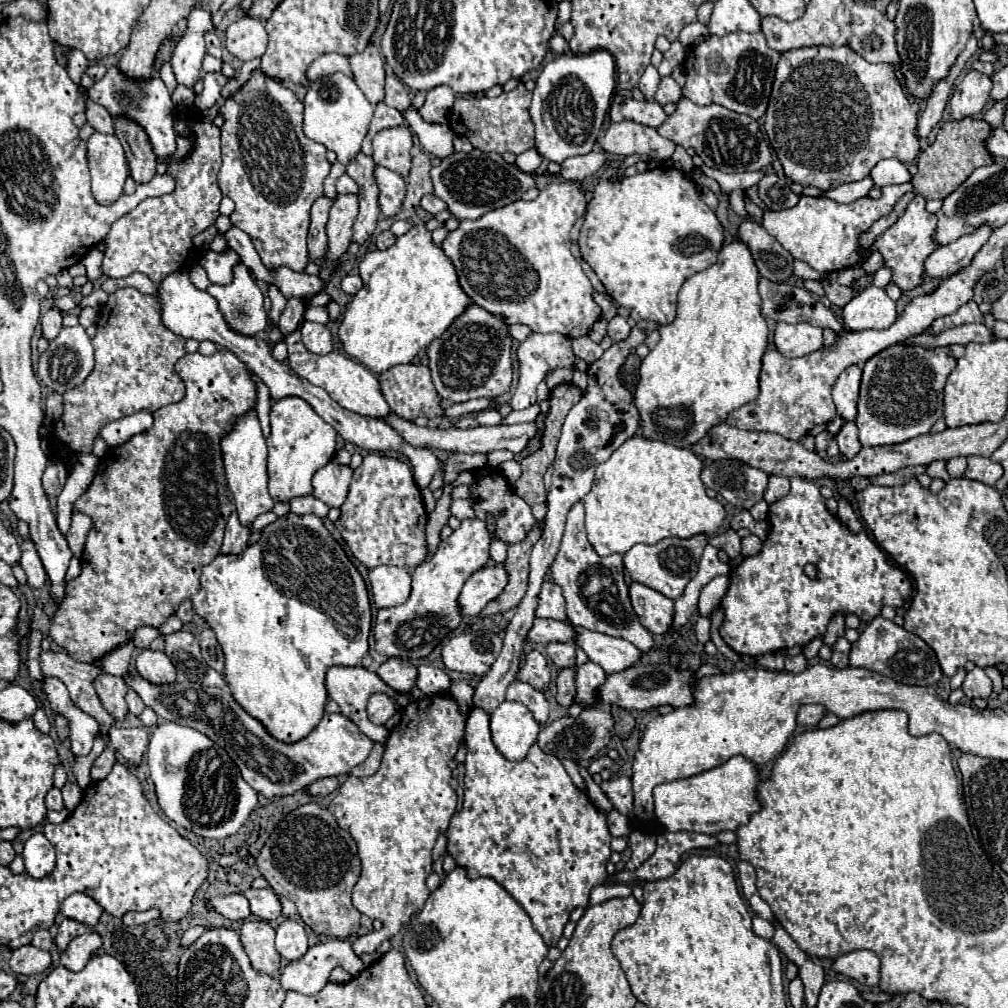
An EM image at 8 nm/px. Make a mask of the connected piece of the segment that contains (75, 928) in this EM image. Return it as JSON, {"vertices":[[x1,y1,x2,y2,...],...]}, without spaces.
{"vertices":[[63,919,63,923,59,925,59,933,57,933,57,937,55,937,55,943,57,943,59,953,63,953,63,951,67,949,67,945,69,945,75,937,79,937,79,935,83,935,83,933,87,933,87,931,91,931,91,929,87,929,83,923,73,921,73,919]]}

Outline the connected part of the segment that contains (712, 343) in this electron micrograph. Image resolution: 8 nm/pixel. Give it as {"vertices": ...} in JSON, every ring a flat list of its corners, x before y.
{"vertices":[[741,241,723,245,715,265,683,283,675,321,659,329,661,341,639,367,641,379,635,389,633,405,639,411,639,427,643,437,675,447,693,447,711,427,723,423,729,413,759,397,761,357,767,347,769,329,761,317,757,283,759,271,751,259,751,251,747,251,747,245]]}

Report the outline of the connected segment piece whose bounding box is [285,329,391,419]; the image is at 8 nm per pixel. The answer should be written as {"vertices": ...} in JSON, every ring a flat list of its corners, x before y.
{"vertices":[[299,329,289,333,285,337,285,343,289,347,287,363,299,377,307,379,309,383,313,383,317,387,323,387,331,395,331,399,335,399,341,407,345,407,349,411,355,411,355,413,365,415,365,417,377,417,377,419,385,419,387,417,387,413,391,409,389,409,387,401,383,399,383,395,379,391,377,377,367,367,363,367,357,361,351,361,347,355,343,355,339,351,331,351,327,355,315,355,311,351,307,351,303,341,301,341]]}

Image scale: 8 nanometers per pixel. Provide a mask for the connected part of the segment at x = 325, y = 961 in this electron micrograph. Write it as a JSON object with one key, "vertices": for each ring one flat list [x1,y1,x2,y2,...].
{"vertices":[[331,939,331,941,327,941,327,943,319,943,319,945,309,947,307,953,305,953,301,959,291,961,291,963,283,969,279,981,281,981,281,987,283,987,285,991,297,991,297,993,303,993,303,995,315,995,315,993,319,993,319,991,329,983,329,973,331,973,337,965,341,965,341,967,343,967,345,971,349,971,353,977,359,975,359,973,365,969,365,965,361,963,361,959,355,955,351,941]]}

